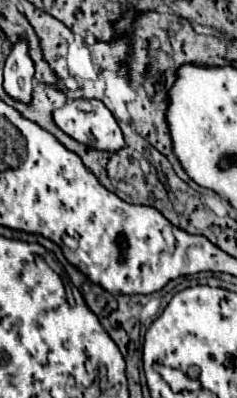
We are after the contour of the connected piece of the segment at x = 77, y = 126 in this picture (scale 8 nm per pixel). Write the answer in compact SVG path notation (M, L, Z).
M81 98L79 101L67 102L61 110L55 110L55 124L73 140L89 148L105 152L121 150L125 146L123 132L105 104L95 99Z

